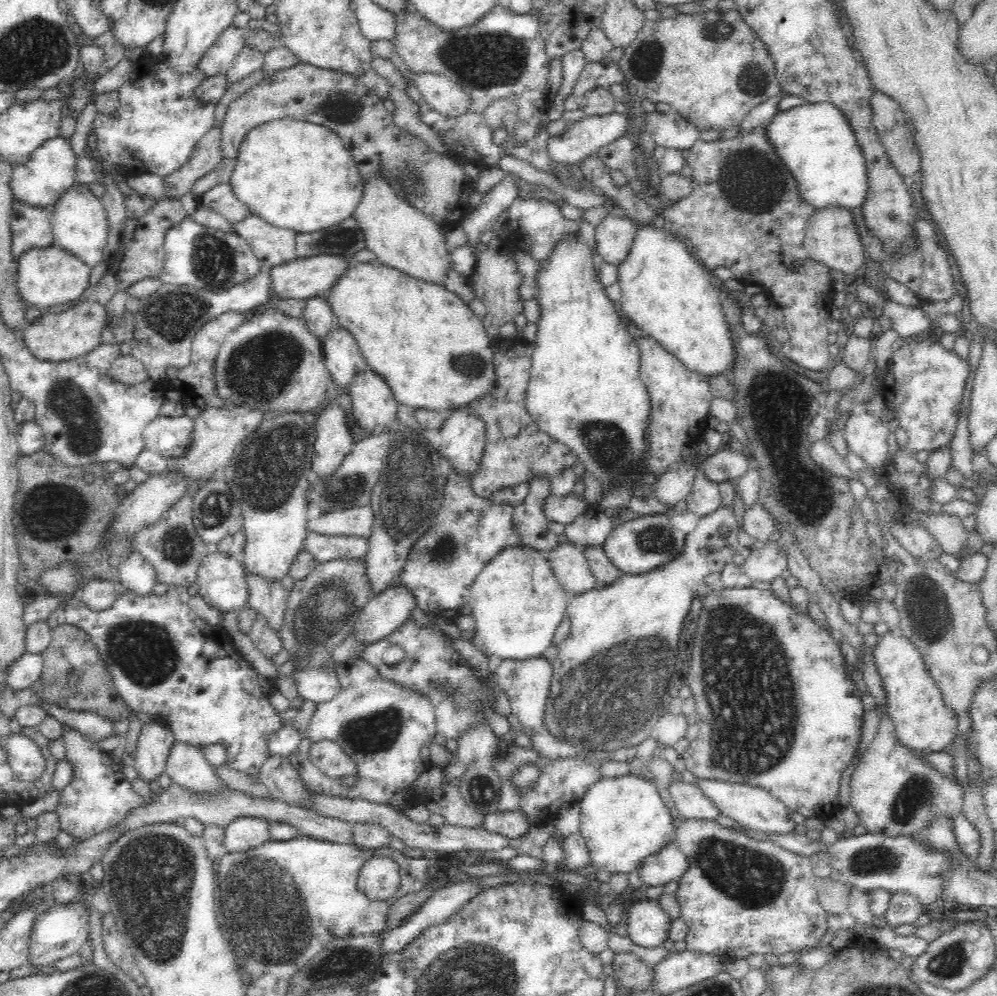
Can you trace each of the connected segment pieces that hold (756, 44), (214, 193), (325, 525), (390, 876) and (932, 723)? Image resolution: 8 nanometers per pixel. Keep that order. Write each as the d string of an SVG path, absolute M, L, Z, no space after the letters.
M736 5L722 12L713 9L696 14L680 12L674 18L645 18L635 37L623 48L620 58L619 67L624 73L626 86L654 103L669 104L701 131L723 130L742 122L755 106L778 95L781 88L768 45L746 23L740 11Z
M220 183L214 185L198 198L200 204L215 210L217 214L224 217L231 226L250 216L250 210L240 202L231 189L231 184Z
M369 505L352 509L332 511L307 519L307 532L324 536L350 535L368 538L371 534L373 512Z
M371 856L357 876L357 889L374 902L388 900L400 884L398 861L387 856Z
M898 632L884 634L878 637L874 661L889 695L888 709L897 739L908 749L928 755L947 749L958 736L959 716L944 700L941 686L930 675L918 647Z

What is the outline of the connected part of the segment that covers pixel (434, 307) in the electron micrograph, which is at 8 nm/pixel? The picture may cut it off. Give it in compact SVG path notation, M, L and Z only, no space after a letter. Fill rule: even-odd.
M358 263L358 265L351 267L348 273L345 273L345 276L332 288L332 291L329 292L326 299L328 299L328 303L332 306L334 316L338 318L337 324L350 329L350 332L354 333L362 357L366 359L366 362L374 371L378 371L378 374L382 375L388 381L388 385L390 385L397 402L413 410L452 411L456 410L456 408L465 408L465 406L468 406L474 400L488 398L498 388L498 369L496 369L496 363L494 363L494 352L491 348L492 340L486 334L482 319L480 319L480 316L474 314L470 306L466 302L463 302L458 294L446 290L443 285L437 284L437 282L431 282L430 280L423 280L422 278L413 278L409 274L405 274L390 266L376 263Z

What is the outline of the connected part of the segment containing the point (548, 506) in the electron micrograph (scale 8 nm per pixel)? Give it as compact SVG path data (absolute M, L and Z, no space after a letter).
M568 494L564 497L546 496L543 511L548 521L560 522L560 524L572 524L576 517L590 504L584 497Z

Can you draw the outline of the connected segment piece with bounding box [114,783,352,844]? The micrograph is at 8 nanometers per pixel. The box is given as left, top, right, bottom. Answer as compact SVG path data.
M172 783L168 788L164 789L152 804L136 808L130 816L126 816L126 819L118 827L114 828L129 828L130 831L146 824L150 825L158 822L174 823L185 818L196 818L196 820L199 820L204 825L208 823L209 825L224 828L231 824L233 820L236 820L236 818L244 816L254 816L268 824L272 822L286 822L298 829L301 835L310 836L317 840L352 844L352 841L350 841L350 838L352 838L352 835L350 835L350 824L338 818L318 814L308 807L276 800L272 797L256 797L238 792L238 790L232 790L231 788L196 791L176 783Z

